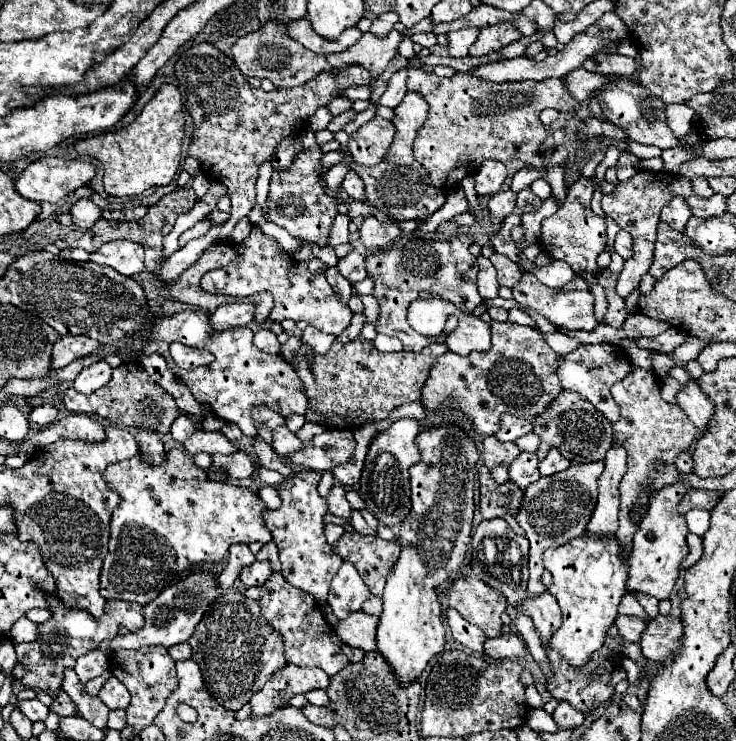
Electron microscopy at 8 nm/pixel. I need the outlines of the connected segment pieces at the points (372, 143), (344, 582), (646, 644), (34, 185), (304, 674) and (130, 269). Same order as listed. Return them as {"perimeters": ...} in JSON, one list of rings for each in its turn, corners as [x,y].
{"perimeters":[[[[374,116],[368,124],[360,126],[348,140],[348,152],[362,166],[374,166],[382,162],[384,150],[388,150],[394,139],[392,121]]],[[[344,562],[332,580],[330,594],[328,594],[328,606],[332,608],[336,618],[346,618],[346,614],[358,612],[364,600],[368,598],[370,598],[368,586],[362,582],[354,566],[350,566],[350,562]]],[[[658,616],[658,618],[650,620],[650,624],[640,640],[644,658],[654,660],[656,664],[666,662],[666,658],[672,658],[674,650],[678,650],[680,636],[682,636],[680,618]]],[[[38,158],[16,180],[16,192],[34,202],[58,202],[96,174],[94,164],[64,158]]],[[[286,664],[274,674],[260,692],[256,692],[250,700],[254,716],[272,714],[276,708],[288,706],[288,700],[296,694],[304,694],[314,688],[328,688],[330,678],[326,672],[318,668],[300,668],[294,664]]],[[[128,240],[108,242],[98,252],[94,252],[90,260],[102,266],[110,266],[124,276],[136,276],[144,270],[142,246],[138,246],[136,242],[128,242]]]]}

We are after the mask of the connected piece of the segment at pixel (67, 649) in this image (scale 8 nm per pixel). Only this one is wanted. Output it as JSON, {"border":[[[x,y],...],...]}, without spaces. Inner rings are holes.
{"border":[[[50,594],[50,598],[46,598],[46,600],[48,600],[48,610],[50,610],[52,618],[38,624],[38,638],[34,642],[16,644],[16,662],[26,668],[26,676],[20,678],[18,682],[24,684],[26,688],[42,690],[48,694],[60,690],[62,670],[72,668],[78,656],[98,648],[102,640],[114,638],[118,634],[118,626],[128,628],[129,632],[138,632],[144,628],[142,606],[138,606],[134,602],[106,600],[104,614],[96,620],[92,614],[86,614],[86,610],[64,606],[58,596]]]}

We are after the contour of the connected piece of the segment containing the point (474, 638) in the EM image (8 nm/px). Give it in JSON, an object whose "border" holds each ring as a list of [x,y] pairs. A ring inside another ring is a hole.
{"border":[[[446,608],[444,614],[446,614],[446,624],[448,624],[454,640],[464,644],[470,650],[482,654],[482,642],[486,640],[482,630],[478,630],[478,626],[470,624],[470,622],[466,622],[454,608]]]}

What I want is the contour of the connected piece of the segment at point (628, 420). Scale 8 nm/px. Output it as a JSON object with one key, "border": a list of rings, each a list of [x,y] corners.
{"border":[[[632,366],[632,374],[626,376],[626,380],[620,380],[612,386],[612,398],[620,406],[620,420],[612,424],[614,440],[628,452],[628,472],[620,482],[622,504],[620,504],[620,528],[616,532],[626,558],[630,554],[630,542],[638,530],[638,526],[630,518],[630,510],[634,508],[638,494],[642,494],[642,490],[646,488],[650,490],[650,494],[656,494],[658,488],[674,484],[674,480],[678,480],[678,470],[674,466],[674,460],[682,450],[688,450],[690,444],[694,444],[696,428],[680,410],[680,406],[662,400],[656,376],[638,366]]]}

